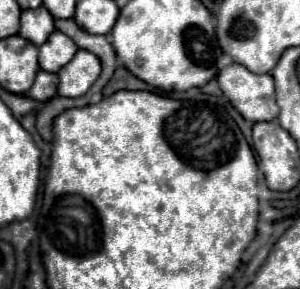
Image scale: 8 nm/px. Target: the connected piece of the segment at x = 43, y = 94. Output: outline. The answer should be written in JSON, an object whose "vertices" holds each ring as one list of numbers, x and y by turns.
{"vertices":[[39,71,31,91,27,91,27,97,35,99,35,101,47,101,57,95,57,85,59,85,57,75,51,75,47,71]]}

